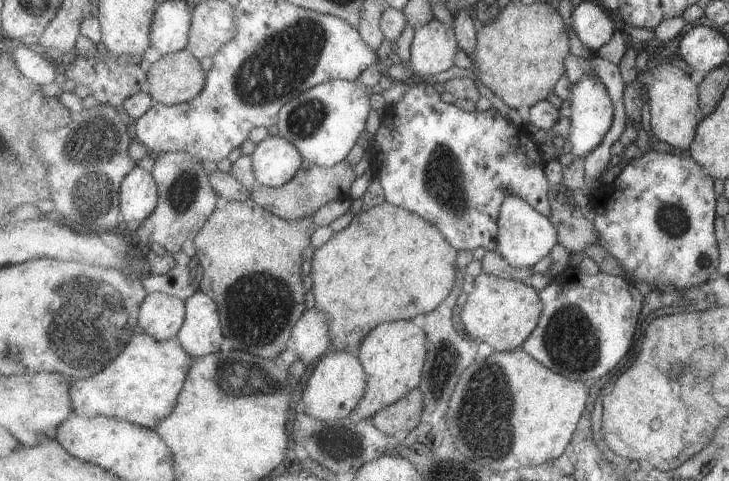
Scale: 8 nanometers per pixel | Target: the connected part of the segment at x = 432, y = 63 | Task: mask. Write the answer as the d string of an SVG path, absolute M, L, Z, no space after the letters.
M433 19L415 30L408 66L416 79L433 79L435 74L445 72L455 64L457 49L461 48L454 24L455 20L448 25Z

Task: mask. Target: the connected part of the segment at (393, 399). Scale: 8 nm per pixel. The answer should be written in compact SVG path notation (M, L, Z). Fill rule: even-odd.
M406 320L380 324L362 342L359 358L368 374L368 389L360 405L350 414L355 422L371 419L380 410L405 398L424 380L428 357L428 334L420 321Z

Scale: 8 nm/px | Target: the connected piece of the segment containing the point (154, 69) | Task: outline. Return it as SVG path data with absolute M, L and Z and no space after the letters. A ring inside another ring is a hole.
M188 48L153 58L148 71L147 92L155 102L169 106L197 98L207 84L208 72Z

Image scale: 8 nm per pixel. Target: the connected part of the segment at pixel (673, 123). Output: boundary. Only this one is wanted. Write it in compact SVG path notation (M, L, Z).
M672 63L655 66L649 71L642 69L639 78L647 90L651 126L649 134L653 133L658 140L672 146L674 152L684 153L691 144L697 123L701 119L697 85L691 82L688 73Z

